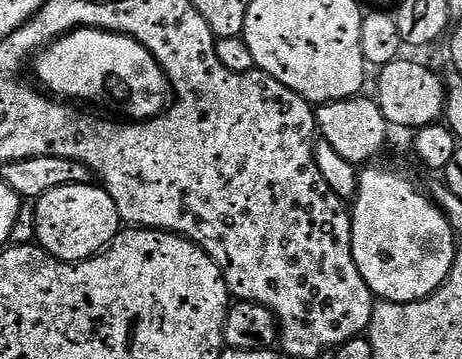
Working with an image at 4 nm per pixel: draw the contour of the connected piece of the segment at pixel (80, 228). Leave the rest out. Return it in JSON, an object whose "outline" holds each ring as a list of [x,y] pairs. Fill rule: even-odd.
{"outline":[[[94,183],[57,186],[57,190],[49,190],[44,196],[34,201],[37,222],[35,238],[38,247],[45,249],[50,256],[55,256],[58,260],[78,262],[99,255],[115,239],[116,234],[121,230],[119,211],[111,195],[107,193],[106,187],[95,187]]]}

